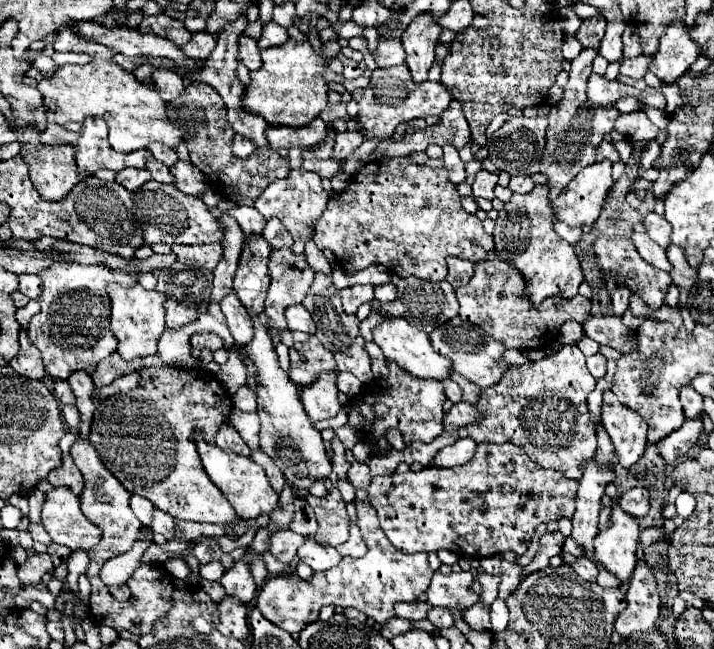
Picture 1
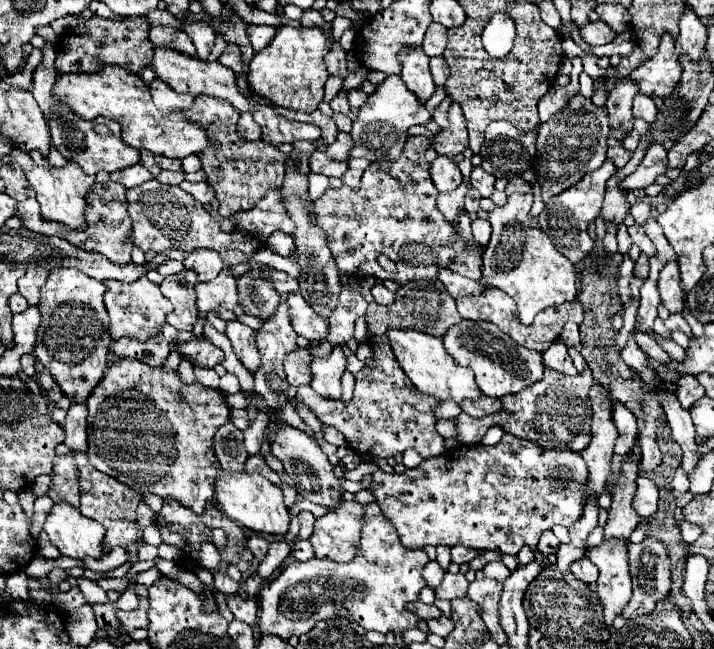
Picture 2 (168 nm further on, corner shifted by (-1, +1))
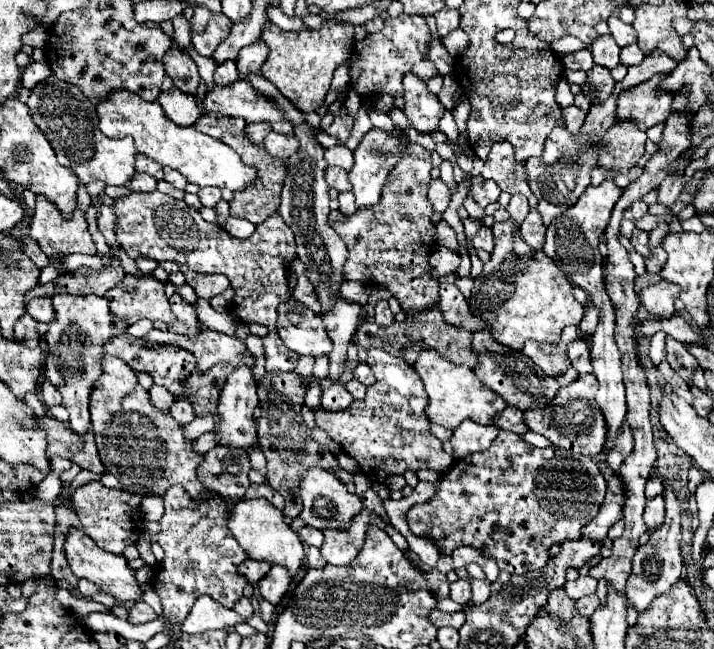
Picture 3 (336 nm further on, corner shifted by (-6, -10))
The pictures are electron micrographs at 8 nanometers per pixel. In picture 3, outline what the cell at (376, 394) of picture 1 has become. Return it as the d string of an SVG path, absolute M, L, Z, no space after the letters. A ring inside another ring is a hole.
M370 349L366 363L370 365L376 383L366 389L366 397L360 403L348 405L344 411L324 411L314 413L316 423L324 429L340 447L358 461L362 473L376 477L378 473L392 477L404 475L404 471L448 469L454 459L442 449L442 443L430 433L430 421L426 417L426 397L414 395L424 391L416 371L384 349ZM410 393L410 395L408 395Z

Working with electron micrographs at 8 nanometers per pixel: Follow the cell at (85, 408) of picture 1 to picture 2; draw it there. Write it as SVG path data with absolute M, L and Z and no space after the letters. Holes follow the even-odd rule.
M73 400L71 408L67 410L65 428L65 444L71 450L87 452L87 404Z

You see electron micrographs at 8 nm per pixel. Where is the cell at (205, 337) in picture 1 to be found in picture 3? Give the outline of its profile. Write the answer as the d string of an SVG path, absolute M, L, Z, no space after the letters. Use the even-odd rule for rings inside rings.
M120 333L112 339L108 339L104 343L104 351L110 355L120 357L126 365L130 365L134 371L144 371L148 373L156 385L166 387L174 397L186 397L190 399L190 403L194 405L194 413L198 417L202 415L212 415L216 413L218 407L218 395L220 395L220 387L224 387L226 377L234 371L232 365L228 363L218 363L214 367L210 367L208 371L198 371L196 367L196 359L192 353L180 349L180 347L172 347L172 345L160 345L160 347L144 347L144 339L140 337L132 337L128 333Z

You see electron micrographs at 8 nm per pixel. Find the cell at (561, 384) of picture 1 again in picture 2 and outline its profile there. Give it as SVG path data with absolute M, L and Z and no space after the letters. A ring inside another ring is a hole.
M569 348L569 350L571 350L573 364L577 368L575 376L567 376L567 374L547 368L539 384L533 384L531 388L525 388L519 394L503 396L501 398L503 408L499 412L485 418L469 418L467 414L461 412L455 418L457 432L459 432L457 440L461 444L477 444L481 442L481 438L491 426L499 426L503 428L503 432L511 432L513 436L523 436L525 440L535 440L535 444L543 448L551 448L551 450L567 448L575 452L581 452L583 448L587 448L591 440L591 432L589 432L591 430L591 400L587 400L587 396L593 384L593 376L585 358L575 348Z

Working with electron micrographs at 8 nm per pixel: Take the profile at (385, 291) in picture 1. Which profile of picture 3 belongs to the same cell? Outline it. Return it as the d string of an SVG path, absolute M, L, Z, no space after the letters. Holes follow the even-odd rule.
M378 301L376 303L374 317L376 317L378 325L392 325L394 323L394 315L392 315L392 311L388 307L388 301Z

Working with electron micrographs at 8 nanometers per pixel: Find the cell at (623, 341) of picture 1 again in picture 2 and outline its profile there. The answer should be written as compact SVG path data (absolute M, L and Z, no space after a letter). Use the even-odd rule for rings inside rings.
M635 332L635 342L639 344L639 348L641 348L645 354L649 354L651 358L655 358L657 362L661 362L661 364L667 364L667 362L669 362L669 354L667 354L651 336L647 336L647 334L643 334L643 332Z

